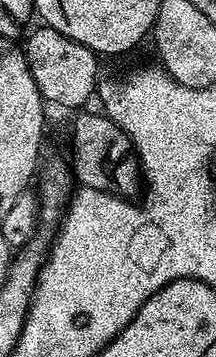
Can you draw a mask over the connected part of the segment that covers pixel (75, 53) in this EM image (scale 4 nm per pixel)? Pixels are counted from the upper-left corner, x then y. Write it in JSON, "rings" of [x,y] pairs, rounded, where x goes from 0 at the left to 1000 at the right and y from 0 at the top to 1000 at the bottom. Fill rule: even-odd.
{"rings":[[[171,73],[171,87],[134,104],[111,132],[111,154],[139,182],[139,204],[157,216],[157,238],[176,238],[176,261],[208,291],[259,300],[370,300],[407,275],[454,255],[454,213],[468,207],[454,157],[440,143],[398,137],[398,126],[361,126],[361,115],[324,115],[269,81]]]}

